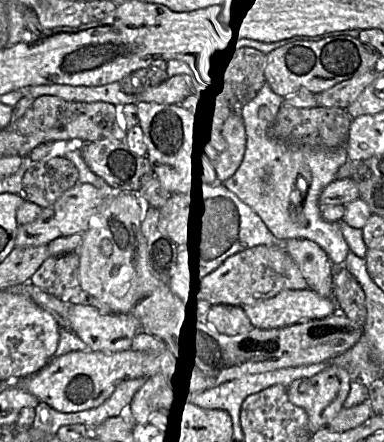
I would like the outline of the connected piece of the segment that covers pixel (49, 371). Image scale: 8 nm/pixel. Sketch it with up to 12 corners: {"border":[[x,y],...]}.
{"border":[[80,351],[19,386],[62,413],[97,408],[124,380],[178,381],[166,352]]}

